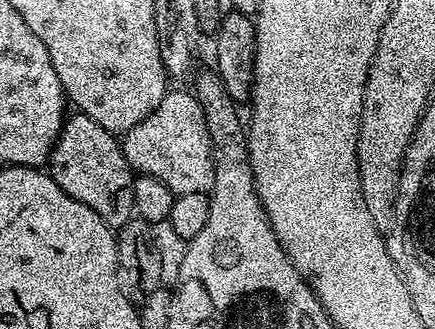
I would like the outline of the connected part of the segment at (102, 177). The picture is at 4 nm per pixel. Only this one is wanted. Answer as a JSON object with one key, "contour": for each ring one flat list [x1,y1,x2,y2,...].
{"contour":[[80,114,70,115,49,153,47,171,59,190,71,194,75,202,91,206,91,210,95,210,95,214,99,214,110,228,120,230,127,221,134,219,133,167,127,162,118,137,103,130,99,122]]}

